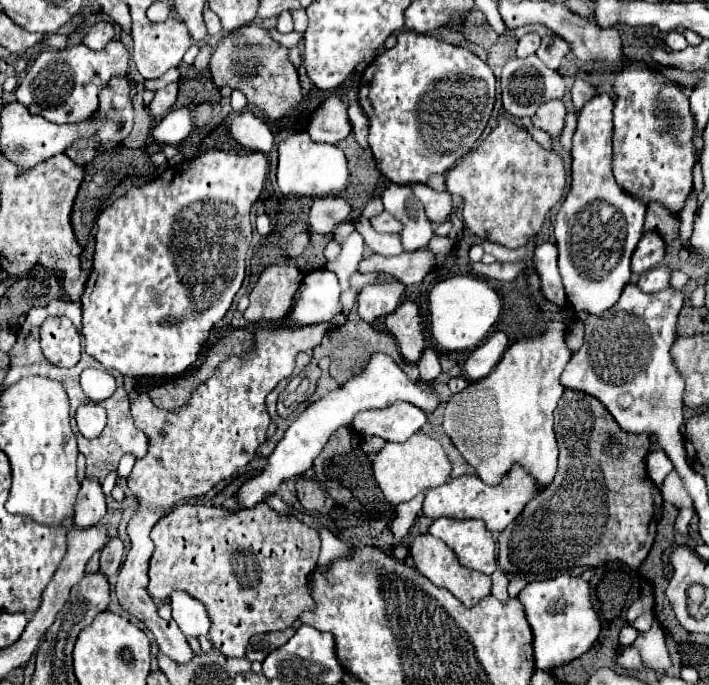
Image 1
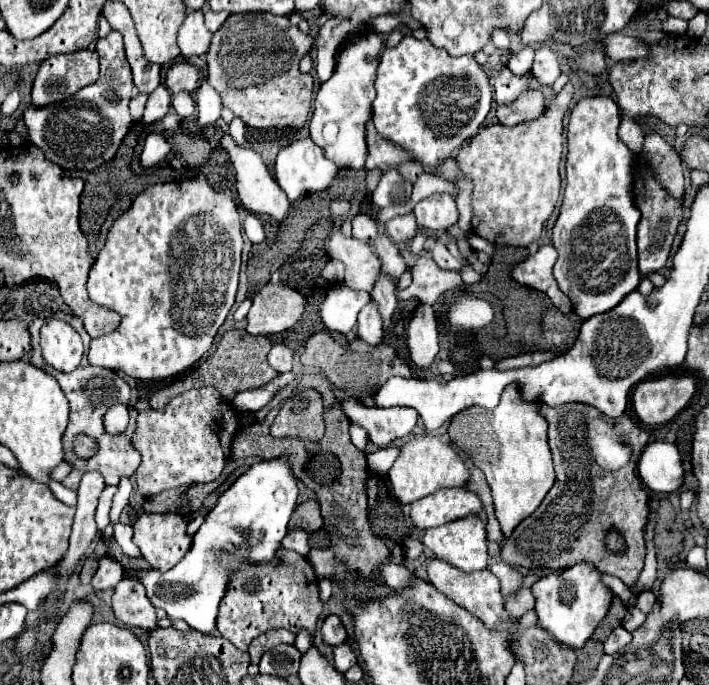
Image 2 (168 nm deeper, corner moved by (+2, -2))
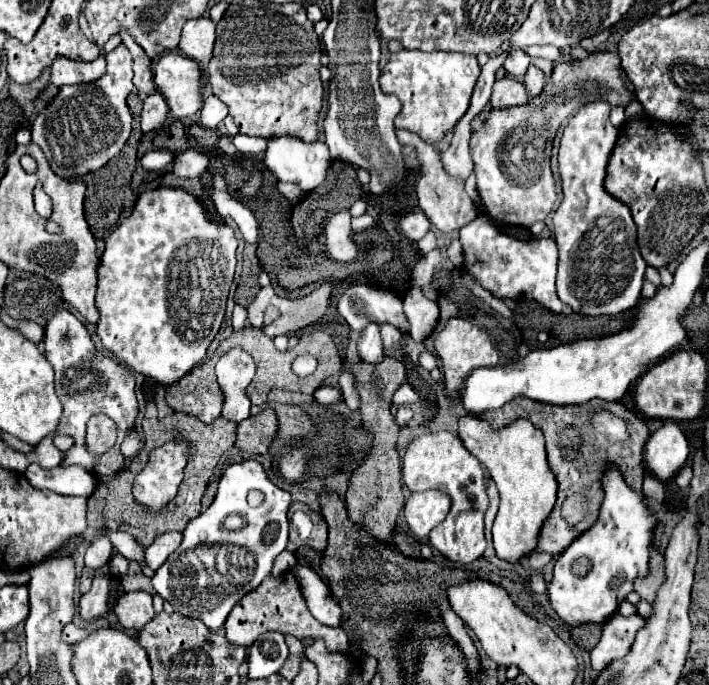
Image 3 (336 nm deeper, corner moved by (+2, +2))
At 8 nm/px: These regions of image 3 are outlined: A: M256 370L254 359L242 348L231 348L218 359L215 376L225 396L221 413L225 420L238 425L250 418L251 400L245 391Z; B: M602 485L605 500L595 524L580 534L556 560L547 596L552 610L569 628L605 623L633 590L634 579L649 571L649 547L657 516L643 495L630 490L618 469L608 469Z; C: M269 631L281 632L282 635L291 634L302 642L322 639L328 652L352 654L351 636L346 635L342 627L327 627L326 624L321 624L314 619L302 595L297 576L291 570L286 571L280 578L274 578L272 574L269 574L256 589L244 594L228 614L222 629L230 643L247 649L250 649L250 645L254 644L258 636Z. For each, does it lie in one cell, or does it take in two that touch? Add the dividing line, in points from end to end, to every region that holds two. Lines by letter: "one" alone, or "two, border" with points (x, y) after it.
A: one
B: one
C: one

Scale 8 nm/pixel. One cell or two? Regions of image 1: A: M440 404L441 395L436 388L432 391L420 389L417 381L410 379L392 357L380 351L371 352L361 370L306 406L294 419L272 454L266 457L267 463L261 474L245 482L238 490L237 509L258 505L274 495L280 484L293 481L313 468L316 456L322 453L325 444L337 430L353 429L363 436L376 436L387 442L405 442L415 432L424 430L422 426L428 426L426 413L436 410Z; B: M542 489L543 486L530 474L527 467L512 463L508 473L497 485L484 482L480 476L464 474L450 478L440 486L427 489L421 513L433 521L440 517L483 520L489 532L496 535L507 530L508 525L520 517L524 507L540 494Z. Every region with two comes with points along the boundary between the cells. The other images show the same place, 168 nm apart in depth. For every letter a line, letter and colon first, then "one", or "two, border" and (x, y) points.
A: two, border (426, 412), (409, 401), (398, 400), (386, 407), (359, 412), (354, 417), (351, 428)
B: one

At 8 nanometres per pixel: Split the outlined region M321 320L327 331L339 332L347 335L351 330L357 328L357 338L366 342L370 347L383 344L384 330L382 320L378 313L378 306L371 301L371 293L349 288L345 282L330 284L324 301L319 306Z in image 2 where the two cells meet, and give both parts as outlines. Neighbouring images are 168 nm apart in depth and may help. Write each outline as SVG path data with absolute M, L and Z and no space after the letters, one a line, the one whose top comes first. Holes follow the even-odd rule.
M345 282L330 284L319 315L327 331L347 335L357 327L359 312L370 302L371 293L349 288Z
M371 301L362 308L357 318L357 338L366 342L370 347L383 344L384 330L378 313L378 306Z

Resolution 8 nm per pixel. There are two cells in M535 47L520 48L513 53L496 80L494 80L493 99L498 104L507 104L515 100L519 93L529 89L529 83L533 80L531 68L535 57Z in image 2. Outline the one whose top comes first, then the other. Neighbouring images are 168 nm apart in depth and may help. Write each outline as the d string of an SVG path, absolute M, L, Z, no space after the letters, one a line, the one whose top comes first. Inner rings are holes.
M535 47L520 48L516 54L513 53L510 61L507 63L508 70L516 76L525 76L531 73L533 60L535 57Z
M505 66L493 82L493 99L498 104L510 103L519 96L519 93L529 89L531 80L533 80L531 73L525 74L525 76L516 76Z

